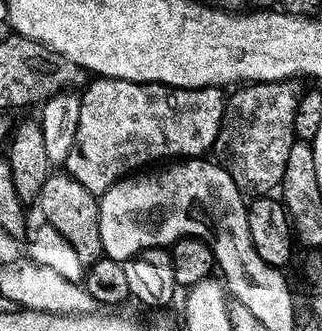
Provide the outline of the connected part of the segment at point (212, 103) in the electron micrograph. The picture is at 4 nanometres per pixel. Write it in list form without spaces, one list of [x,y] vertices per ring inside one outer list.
[[[98,78],[94,80],[90,87],[88,86],[85,87],[85,90],[87,89],[86,92],[84,90],[84,93],[81,95],[80,128],[76,128],[76,144],[68,156],[65,169],[71,178],[74,178],[80,184],[84,184],[84,188],[88,188],[88,192],[92,192],[95,196],[106,194],[116,183],[121,182],[124,178],[131,177],[135,172],[142,172],[147,168],[153,167],[155,164],[158,164],[153,164],[153,162],[158,162],[161,158],[170,158],[166,160],[202,160],[209,155],[206,154],[209,150],[211,153],[218,145],[218,137],[222,131],[222,120],[226,115],[228,98],[217,86],[210,86],[207,90],[177,90],[175,86],[159,86],[144,82],[121,82],[115,78]]]

